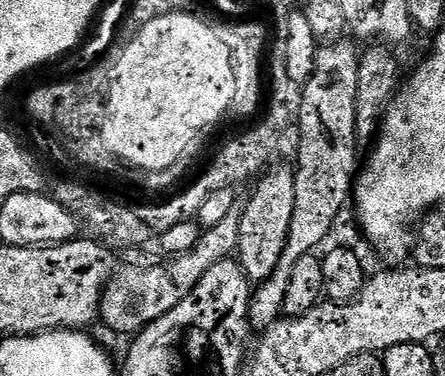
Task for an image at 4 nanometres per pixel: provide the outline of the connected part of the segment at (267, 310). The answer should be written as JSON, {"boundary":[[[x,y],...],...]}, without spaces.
{"boundary":[[[332,41],[321,46],[316,53],[314,61],[314,73],[303,84],[300,95],[300,115],[298,111],[298,123],[300,119],[300,140],[296,143],[296,163],[294,170],[294,217],[290,217],[290,233],[286,237],[286,249],[278,261],[272,276],[264,280],[253,290],[252,303],[248,307],[248,322],[257,332],[263,333],[270,330],[282,317],[286,293],[290,289],[290,277],[294,273],[294,265],[302,257],[313,254],[316,246],[327,237],[340,215],[344,206],[349,206],[354,195],[354,180],[358,175],[358,163],[356,167],[356,102],[358,101],[358,65],[361,52],[356,51],[357,44],[344,43],[345,41]]]}

